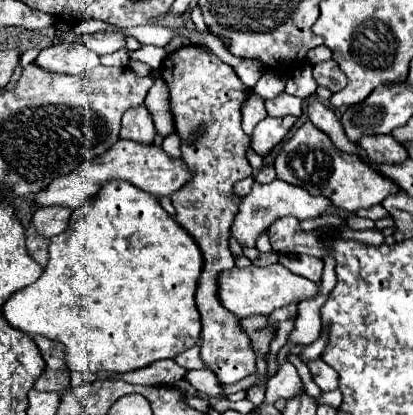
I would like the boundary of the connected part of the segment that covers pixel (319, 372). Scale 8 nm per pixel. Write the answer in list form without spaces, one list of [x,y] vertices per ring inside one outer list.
[[[315,360],[315,362],[309,362],[307,364],[311,374],[313,374],[313,380],[315,384],[323,390],[323,392],[329,392],[329,390],[337,390],[339,386],[339,374],[335,374],[335,370],[327,364],[323,364],[323,360]]]

